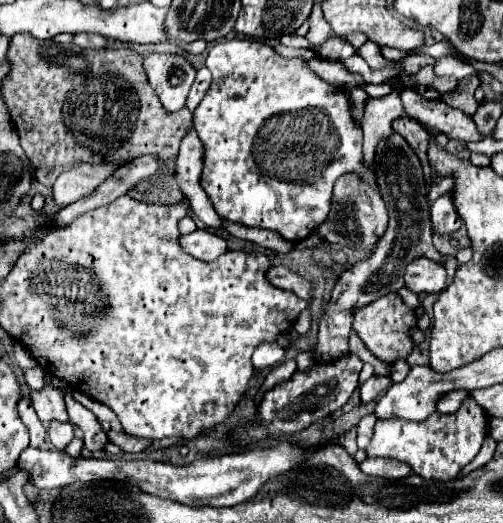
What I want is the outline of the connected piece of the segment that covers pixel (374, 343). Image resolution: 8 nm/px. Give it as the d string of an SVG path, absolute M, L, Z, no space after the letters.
M399 294L381 296L379 300L353 310L353 330L359 334L363 344L371 350L371 354L389 366L397 360L407 360L411 350L415 348L415 342L411 338L411 328L415 326L417 326L415 310L411 310L401 300Z

